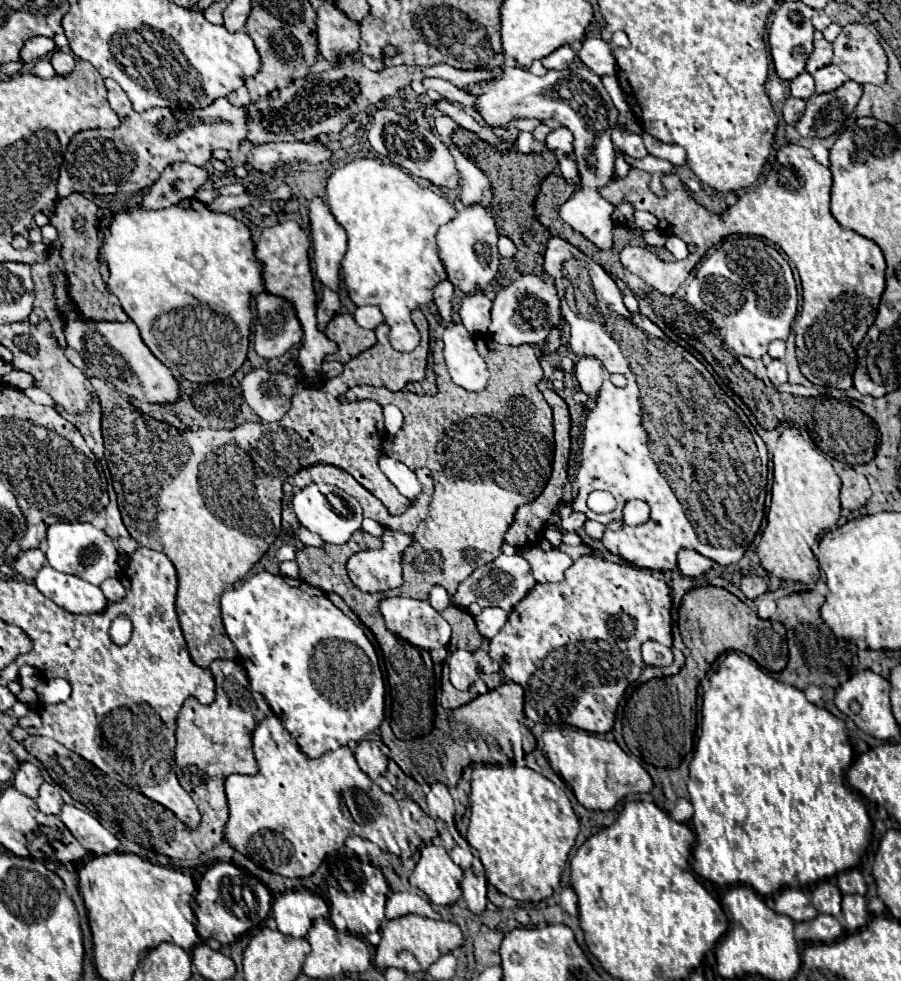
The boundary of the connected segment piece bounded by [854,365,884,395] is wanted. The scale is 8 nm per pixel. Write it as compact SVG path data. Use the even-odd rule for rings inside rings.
M862 365L856 367L856 373L854 373L854 387L856 387L862 395L884 395L884 387L876 385L876 383L868 377L866 367L862 367Z

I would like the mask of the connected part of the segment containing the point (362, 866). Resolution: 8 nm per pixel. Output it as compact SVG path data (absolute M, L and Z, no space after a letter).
M348 857L332 867L332 877L336 881L328 883L326 899L330 903L330 921L334 927L362 937L378 931L384 921L384 903L388 893L388 883L382 871L374 865L362 863L358 857Z

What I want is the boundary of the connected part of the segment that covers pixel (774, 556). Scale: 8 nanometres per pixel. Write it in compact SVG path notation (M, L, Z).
M786 427L782 431L772 463L772 505L766 515L768 525L756 553L762 567L778 579L816 583L820 577L819 564L805 538L818 538L836 525L840 517L840 477L836 475L831 459L814 445L808 433L800 427Z

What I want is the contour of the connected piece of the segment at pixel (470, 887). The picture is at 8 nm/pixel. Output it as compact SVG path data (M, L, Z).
M472 867L466 869L460 887L462 887L462 897L468 903L468 909L472 913L476 913L476 915L484 913L486 903L488 903L488 899L486 899L488 883L486 883L484 873L482 871L474 871Z

